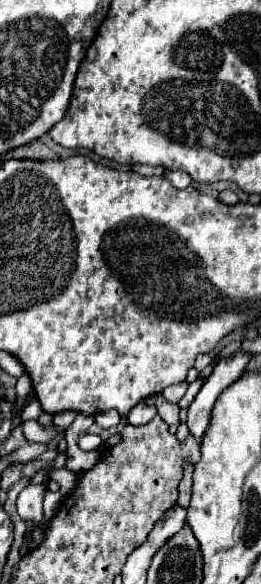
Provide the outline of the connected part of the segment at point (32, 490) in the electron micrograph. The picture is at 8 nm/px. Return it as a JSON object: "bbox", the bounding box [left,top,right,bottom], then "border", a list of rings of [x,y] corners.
{"bbox":[16,484,44,524],"border":[[[32,484],[24,488],[16,500],[16,508],[22,520],[38,524],[42,520],[42,498],[44,498],[44,486],[42,484]]]}

